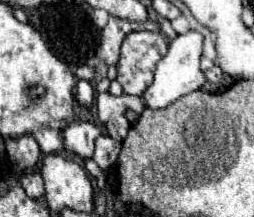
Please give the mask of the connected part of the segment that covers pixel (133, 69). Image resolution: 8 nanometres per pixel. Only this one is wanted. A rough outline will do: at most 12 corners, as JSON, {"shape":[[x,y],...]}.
{"shape":[[129,32],[117,82],[139,96],[167,52],[163,32]]}

